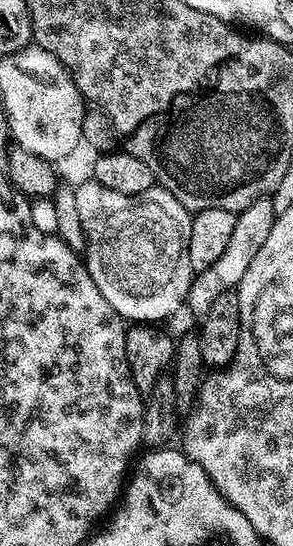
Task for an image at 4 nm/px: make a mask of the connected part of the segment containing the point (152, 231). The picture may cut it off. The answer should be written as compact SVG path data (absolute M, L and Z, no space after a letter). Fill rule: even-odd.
M161 188L149 196L119 196L118 246L110 242L110 250L92 252L92 256L84 256L84 262L89 267L94 288L102 293L108 304L112 304L114 312L123 320L130 321L131 318L130 322L134 324L158 324L156 322L161 318L183 309L192 281L188 260L191 217L191 211ZM130 230L142 230L146 246L130 247ZM178 242L182 242L182 248Z

